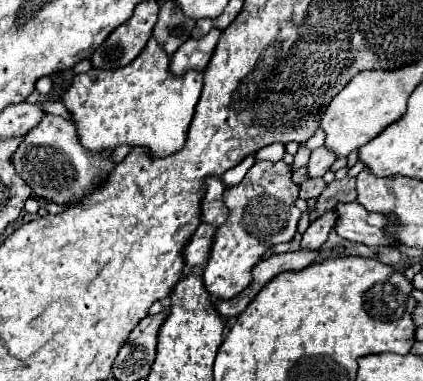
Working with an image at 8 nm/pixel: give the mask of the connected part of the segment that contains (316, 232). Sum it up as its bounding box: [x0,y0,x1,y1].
[301,211,337,251]

